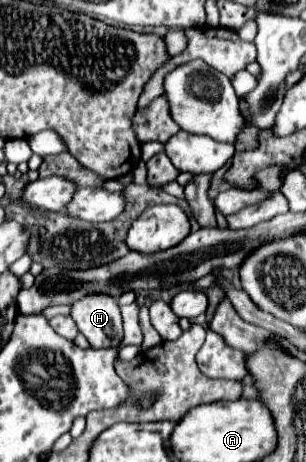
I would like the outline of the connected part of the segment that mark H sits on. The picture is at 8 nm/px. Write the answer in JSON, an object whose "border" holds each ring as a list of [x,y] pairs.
{"border":[[[92,293],[70,305],[72,319],[94,349],[116,347],[122,339],[122,315],[114,297]]]}

